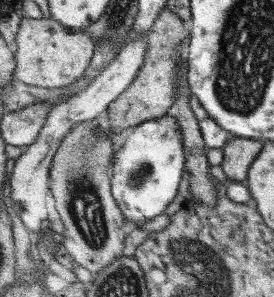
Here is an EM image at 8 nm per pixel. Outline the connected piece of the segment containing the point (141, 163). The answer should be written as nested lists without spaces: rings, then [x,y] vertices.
[[[163,116],[138,125],[121,147],[117,147],[112,166],[112,192],[126,217],[129,229],[163,215],[179,193],[187,163],[185,139],[180,121]]]

